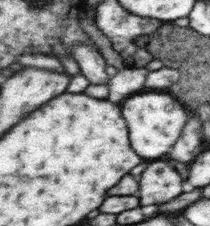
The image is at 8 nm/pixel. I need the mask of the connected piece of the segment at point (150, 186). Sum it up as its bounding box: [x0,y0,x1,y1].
[138,162,182,204]

